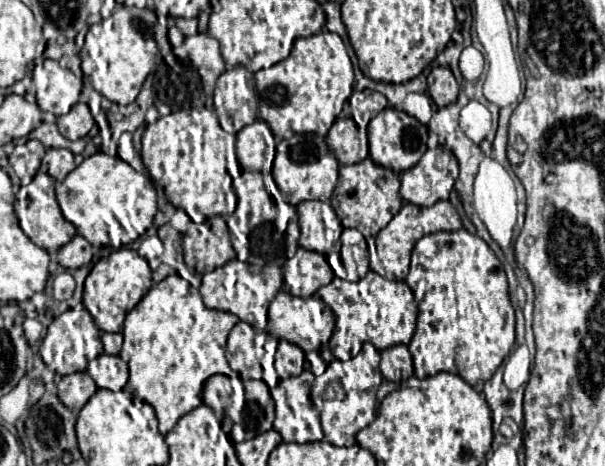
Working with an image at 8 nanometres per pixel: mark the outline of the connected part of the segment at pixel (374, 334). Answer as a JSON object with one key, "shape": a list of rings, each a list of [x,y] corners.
{"shape":[[[369,272],[359,282],[347,282],[333,278],[331,284],[319,290],[321,300],[335,312],[335,330],[329,340],[329,348],[337,360],[349,360],[355,356],[363,342],[371,342],[377,350],[385,350],[397,344],[409,344],[415,332],[417,302],[405,282],[391,282],[375,272]]]}

